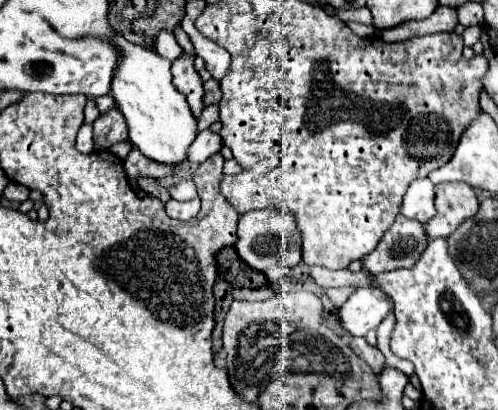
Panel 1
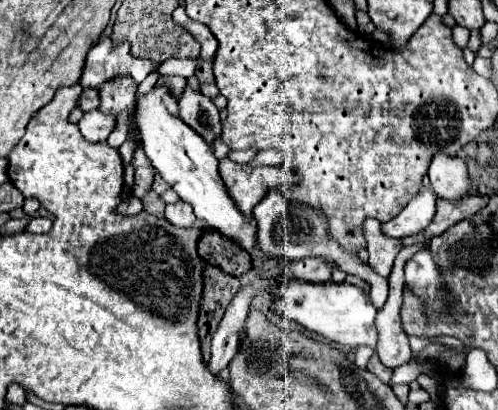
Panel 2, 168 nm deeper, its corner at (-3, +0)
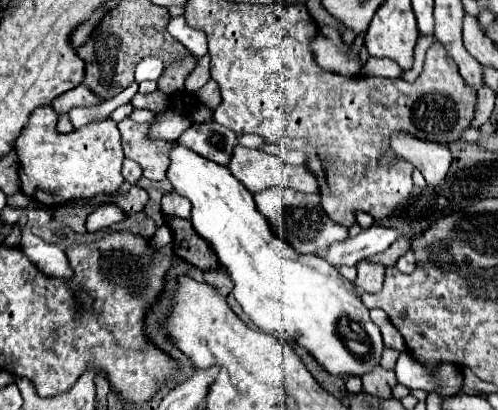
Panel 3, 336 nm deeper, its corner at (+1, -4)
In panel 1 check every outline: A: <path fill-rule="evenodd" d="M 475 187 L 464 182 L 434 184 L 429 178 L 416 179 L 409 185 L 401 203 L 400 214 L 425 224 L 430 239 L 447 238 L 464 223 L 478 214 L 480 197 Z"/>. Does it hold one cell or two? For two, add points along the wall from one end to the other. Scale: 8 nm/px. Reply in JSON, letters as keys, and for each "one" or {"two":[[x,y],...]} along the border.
{"A":{"two":[[435,184],[435,213],[424,223]]}}

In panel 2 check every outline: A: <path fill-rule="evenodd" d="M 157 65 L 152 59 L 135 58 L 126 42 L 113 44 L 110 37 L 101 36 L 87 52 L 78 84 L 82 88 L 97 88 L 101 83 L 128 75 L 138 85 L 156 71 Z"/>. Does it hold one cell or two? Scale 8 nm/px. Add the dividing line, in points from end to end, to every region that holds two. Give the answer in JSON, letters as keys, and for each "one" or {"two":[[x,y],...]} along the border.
{"A":"one"}

